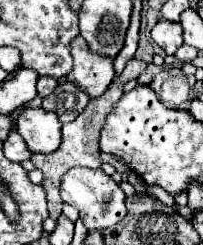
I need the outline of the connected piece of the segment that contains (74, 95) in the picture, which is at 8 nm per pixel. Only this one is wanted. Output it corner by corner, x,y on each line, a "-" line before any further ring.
65,82
65,84
59,84
47,98
43,98
41,108
55,112
61,118
61,124
67,124
67,122
73,122
83,112
89,100
91,98
79,86

